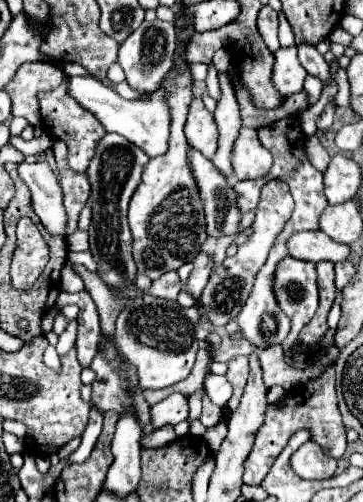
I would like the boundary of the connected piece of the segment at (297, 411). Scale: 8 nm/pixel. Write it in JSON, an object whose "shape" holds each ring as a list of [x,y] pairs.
{"shape":[[[333,365],[321,377],[303,383],[303,389],[291,391],[283,401],[273,403],[273,405],[267,407],[265,421],[259,427],[259,431],[255,435],[253,449],[251,449],[251,453],[249,453],[249,457],[245,459],[245,465],[243,465],[245,467],[245,479],[243,481],[249,483],[249,485],[259,485],[265,479],[267,471],[271,469],[273,459],[277,459],[277,455],[285,449],[289,437],[297,429],[303,429],[303,427],[309,427],[311,441],[321,445],[325,455],[329,455],[333,459],[343,457],[343,453],[345,453],[345,425],[343,425],[341,413],[339,413],[336,395],[336,373]]]}

